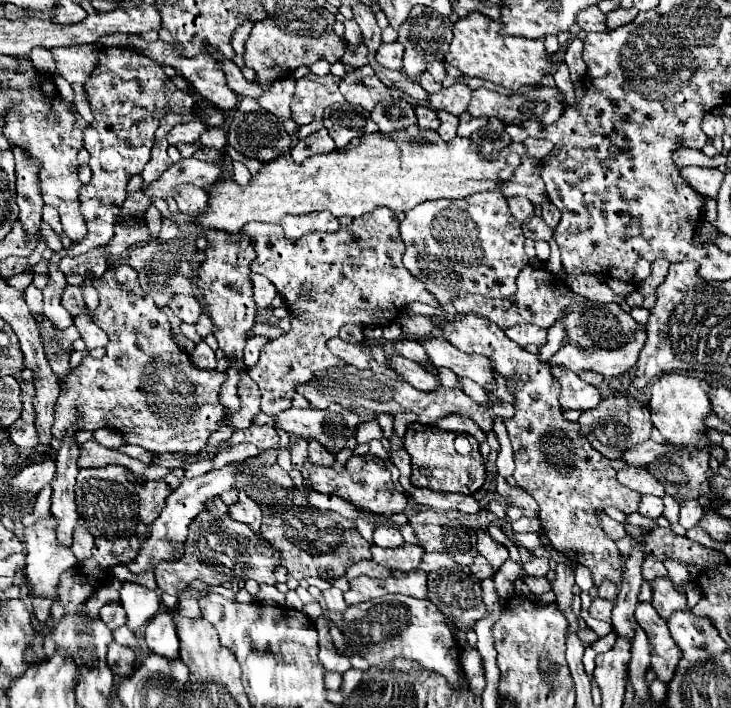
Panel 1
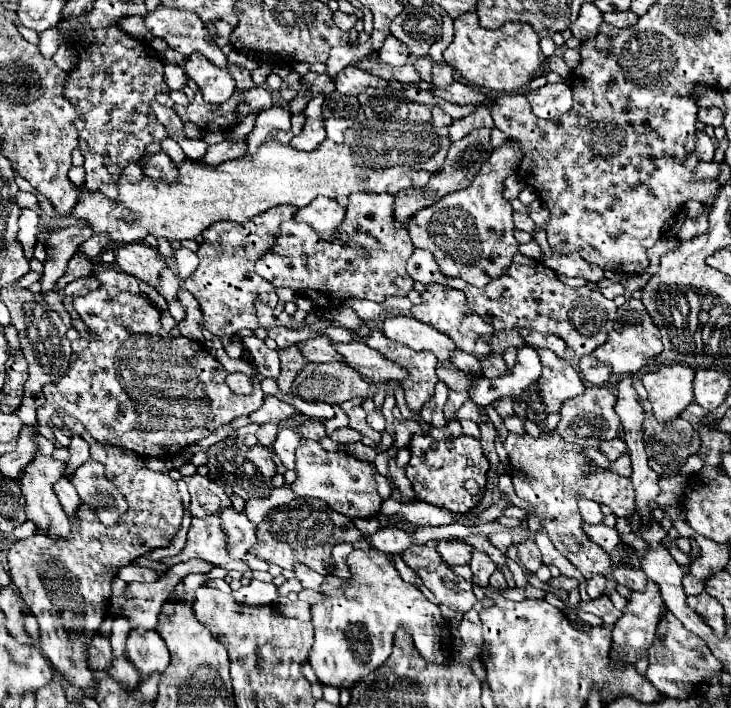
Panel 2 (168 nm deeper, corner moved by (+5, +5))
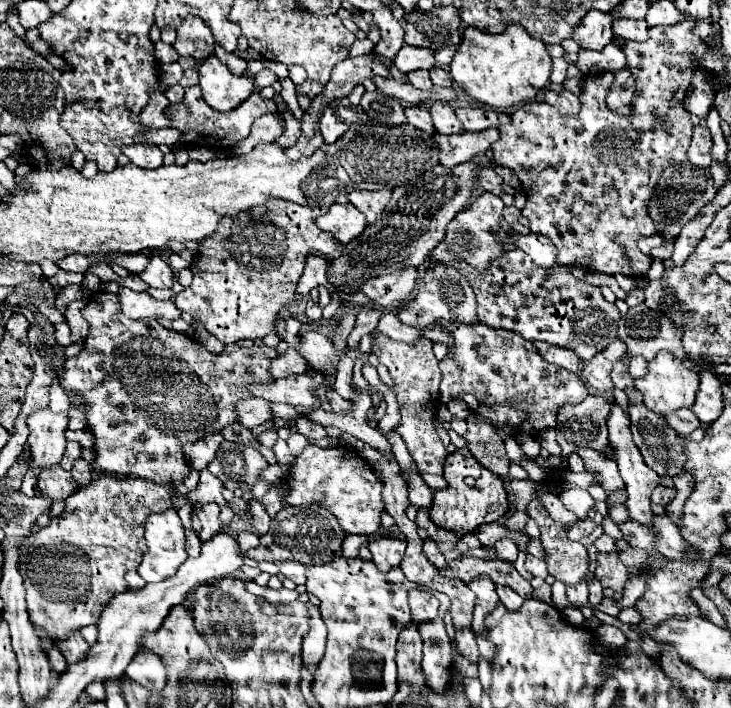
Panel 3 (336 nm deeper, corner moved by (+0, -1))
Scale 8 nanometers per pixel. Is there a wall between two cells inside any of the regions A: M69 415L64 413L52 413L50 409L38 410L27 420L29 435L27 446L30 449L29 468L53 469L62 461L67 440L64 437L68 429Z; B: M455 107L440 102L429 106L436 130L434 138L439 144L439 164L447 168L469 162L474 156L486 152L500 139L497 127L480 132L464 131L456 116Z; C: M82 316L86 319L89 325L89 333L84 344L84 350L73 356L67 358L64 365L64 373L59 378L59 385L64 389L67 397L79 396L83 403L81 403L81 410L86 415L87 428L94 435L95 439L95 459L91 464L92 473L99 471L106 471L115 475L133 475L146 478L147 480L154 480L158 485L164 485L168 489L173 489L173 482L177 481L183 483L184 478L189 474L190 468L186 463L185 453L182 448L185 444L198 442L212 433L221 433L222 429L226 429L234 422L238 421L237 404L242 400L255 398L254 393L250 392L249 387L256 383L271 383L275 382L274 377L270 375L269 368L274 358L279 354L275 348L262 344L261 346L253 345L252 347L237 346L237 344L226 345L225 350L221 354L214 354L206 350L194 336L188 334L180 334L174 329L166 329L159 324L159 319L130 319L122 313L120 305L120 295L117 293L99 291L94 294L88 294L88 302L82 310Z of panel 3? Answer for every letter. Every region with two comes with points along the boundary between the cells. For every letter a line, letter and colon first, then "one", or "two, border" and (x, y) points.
A: one
B: two, border (463, 131), (448, 134), (436, 133)
C: one

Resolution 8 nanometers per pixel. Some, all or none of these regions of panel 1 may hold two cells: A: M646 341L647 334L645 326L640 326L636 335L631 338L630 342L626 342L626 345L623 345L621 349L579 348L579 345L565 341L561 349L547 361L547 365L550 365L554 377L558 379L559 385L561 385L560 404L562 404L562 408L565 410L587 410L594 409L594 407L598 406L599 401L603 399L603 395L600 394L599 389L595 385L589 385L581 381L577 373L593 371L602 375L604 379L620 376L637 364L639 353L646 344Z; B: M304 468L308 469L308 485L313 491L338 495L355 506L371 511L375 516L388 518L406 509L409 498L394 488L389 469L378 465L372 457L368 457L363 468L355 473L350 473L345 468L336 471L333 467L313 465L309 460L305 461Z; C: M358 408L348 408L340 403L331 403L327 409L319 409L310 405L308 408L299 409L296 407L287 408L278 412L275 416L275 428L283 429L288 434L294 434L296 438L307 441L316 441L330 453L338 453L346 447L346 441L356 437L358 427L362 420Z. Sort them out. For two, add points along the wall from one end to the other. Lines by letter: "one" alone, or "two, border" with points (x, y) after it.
A: two, border (551, 367), (569, 368), (576, 374)
B: one
C: one

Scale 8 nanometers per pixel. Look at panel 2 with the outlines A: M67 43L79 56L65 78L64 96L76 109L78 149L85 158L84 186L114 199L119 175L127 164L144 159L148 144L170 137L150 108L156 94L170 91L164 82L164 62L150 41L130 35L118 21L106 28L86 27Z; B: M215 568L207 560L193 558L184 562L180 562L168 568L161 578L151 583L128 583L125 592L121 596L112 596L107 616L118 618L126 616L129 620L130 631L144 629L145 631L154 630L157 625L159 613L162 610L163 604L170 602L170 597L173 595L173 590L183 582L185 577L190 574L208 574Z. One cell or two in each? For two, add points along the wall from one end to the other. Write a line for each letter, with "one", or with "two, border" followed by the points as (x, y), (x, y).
A: one
B: one

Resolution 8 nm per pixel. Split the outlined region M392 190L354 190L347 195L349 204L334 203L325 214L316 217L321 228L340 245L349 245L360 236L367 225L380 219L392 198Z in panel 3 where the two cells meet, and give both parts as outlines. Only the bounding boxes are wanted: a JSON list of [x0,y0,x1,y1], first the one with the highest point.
[[347,190,392,225],[316,203,367,245]]

